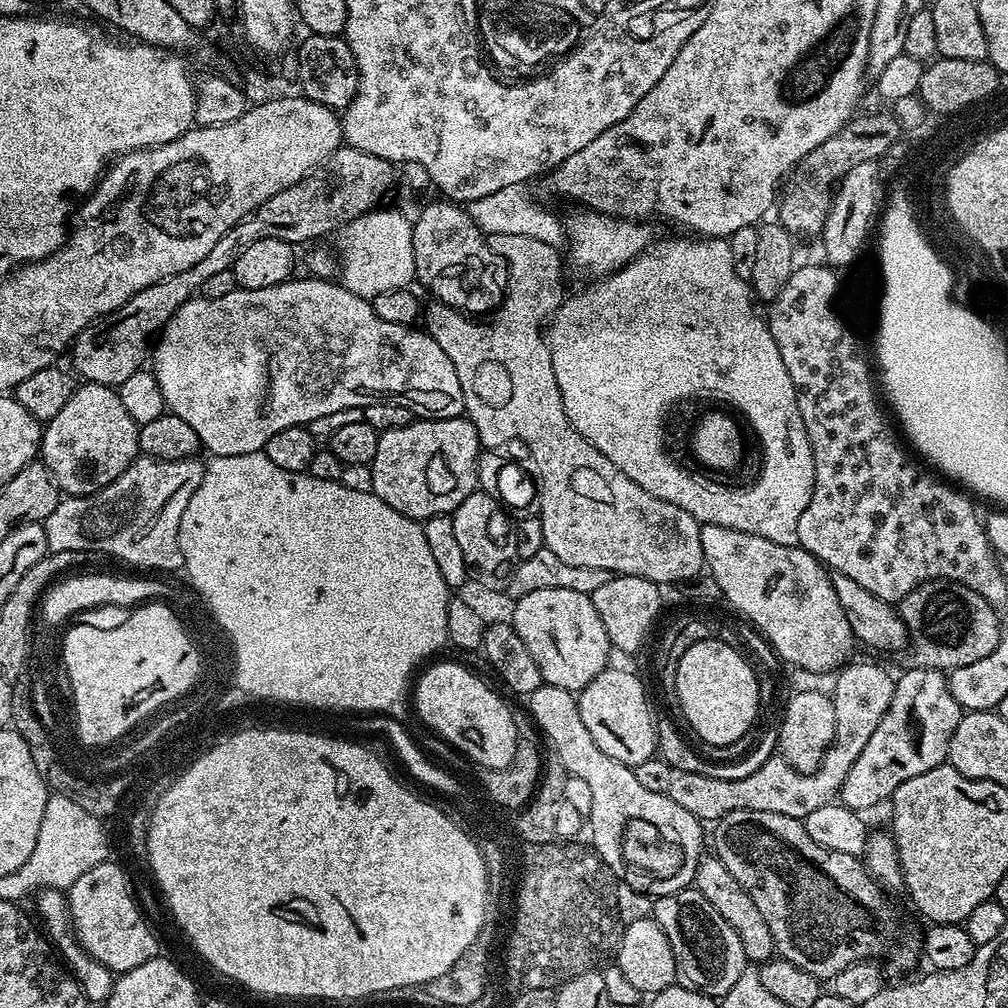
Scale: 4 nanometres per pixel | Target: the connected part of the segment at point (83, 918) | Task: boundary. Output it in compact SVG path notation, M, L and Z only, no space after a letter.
M105 862L86 870L78 882L66 889L68 897L68 919L72 921L72 931L76 941L102 966L112 973L129 972L142 962L150 962L161 955L160 940L152 933L146 917L136 905L132 884L120 864Z

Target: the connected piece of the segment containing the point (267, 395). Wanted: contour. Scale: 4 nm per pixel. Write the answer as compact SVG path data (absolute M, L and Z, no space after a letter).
M293 278L282 282L278 286L266 286L266 290L250 290L249 288L236 287L230 294L226 294L222 298L206 298L205 296L197 295L191 300L187 300L183 306L170 319L166 322L163 332L160 333L158 339L154 344L154 351L150 356L151 371L156 373L156 381L158 386L162 386L162 396L164 398L164 407L171 415L182 418L182 422L186 422L193 428L194 434L198 434L201 445L205 449L209 448L209 453L212 456L237 456L238 454L250 454L251 452L263 452L266 442L270 442L270 438L274 438L274 434L278 434L278 430L286 430L290 426L298 426L303 424L305 426L315 425L315 420L324 420L327 416L336 416L339 412L348 412L351 408L362 410L367 404L374 402L398 402L398 406L406 406L406 410L412 412L413 417L427 418L429 420L445 420L446 418L454 418L455 416L465 415L464 399L462 398L462 382L458 382L458 370L454 370L454 362L450 362L450 358L446 358L446 350L442 350L442 346L438 346L438 342L434 342L434 338L429 336L427 331L421 330L419 327L409 326L405 323L386 322L385 319L380 318L375 310L372 308L371 303L363 300L358 294L354 294L348 288L344 287L342 283L335 282L331 279L307 278L308 280L299 280Z

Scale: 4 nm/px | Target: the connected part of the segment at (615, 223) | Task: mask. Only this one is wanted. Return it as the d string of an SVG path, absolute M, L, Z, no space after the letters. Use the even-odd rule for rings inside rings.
M580 210L577 216L566 220L566 256L578 265L596 268L600 274L616 272L619 268L635 260L642 252L649 251L653 243L652 232L647 223L635 220L622 220L605 216L602 212ZM649 243L649 244L648 244Z

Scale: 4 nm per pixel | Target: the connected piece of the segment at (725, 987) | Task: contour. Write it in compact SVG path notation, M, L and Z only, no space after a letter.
M689 886L669 896L655 897L650 916L658 922L658 926L662 926L670 942L670 950L674 950L679 987L701 992L704 996L719 998L728 993L734 982L738 982L738 974L742 974L742 970L746 967L742 942L738 942L738 934L734 934L726 918L722 918L722 914L718 914L718 910L714 910L714 906L706 902L706 898L702 898L696 887Z

